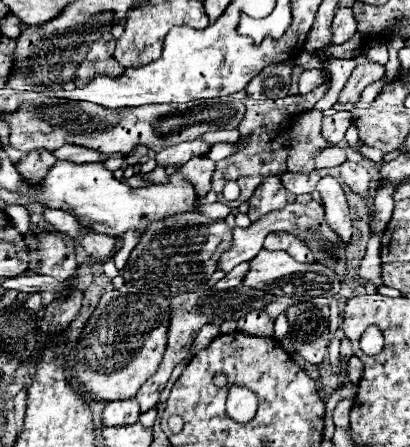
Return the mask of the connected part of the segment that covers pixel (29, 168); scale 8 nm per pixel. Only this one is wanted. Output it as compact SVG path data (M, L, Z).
M42 148L42 150L32 150L24 158L20 158L16 162L16 168L24 176L24 180L38 180L54 162L56 158Z

